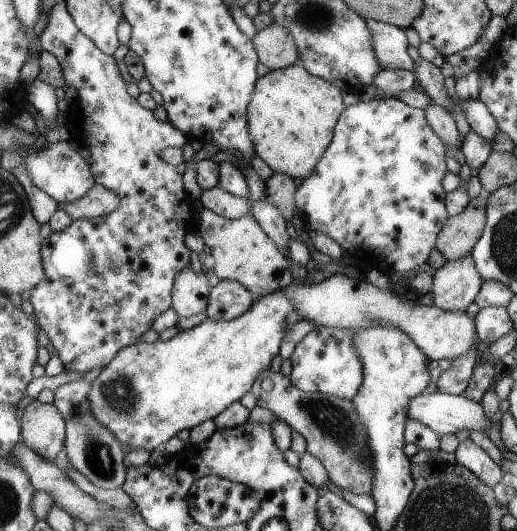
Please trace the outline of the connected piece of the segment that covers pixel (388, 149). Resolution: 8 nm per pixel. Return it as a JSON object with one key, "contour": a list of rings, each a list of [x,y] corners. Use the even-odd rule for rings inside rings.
{"contour":[[[397,97],[375,99],[370,101],[359,101],[355,103],[344,113],[340,115],[339,121],[335,126],[332,144],[325,150],[324,156],[317,162],[316,169],[313,174],[304,178],[303,183],[295,191],[294,202],[297,206],[297,221],[309,224],[312,230],[323,232],[325,236],[332,238],[344,252],[359,265],[368,264],[371,268],[386,274],[393,272],[411,273],[421,264],[426,262],[432,254],[432,250],[436,248],[436,240],[440,231],[447,224],[448,207],[447,194],[443,188],[443,176],[447,174],[447,154],[445,153],[444,140],[429,126],[428,119],[425,118],[425,112],[421,109],[413,108],[406,102],[401,102]]]}

